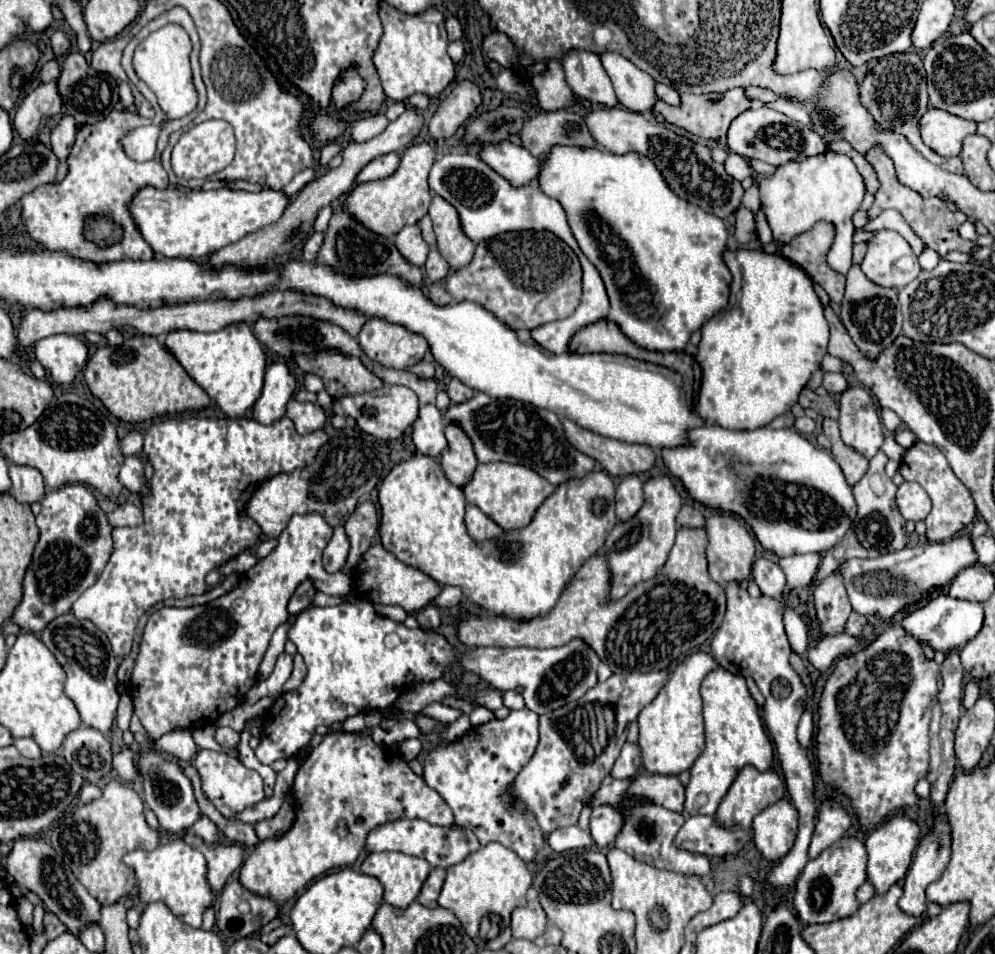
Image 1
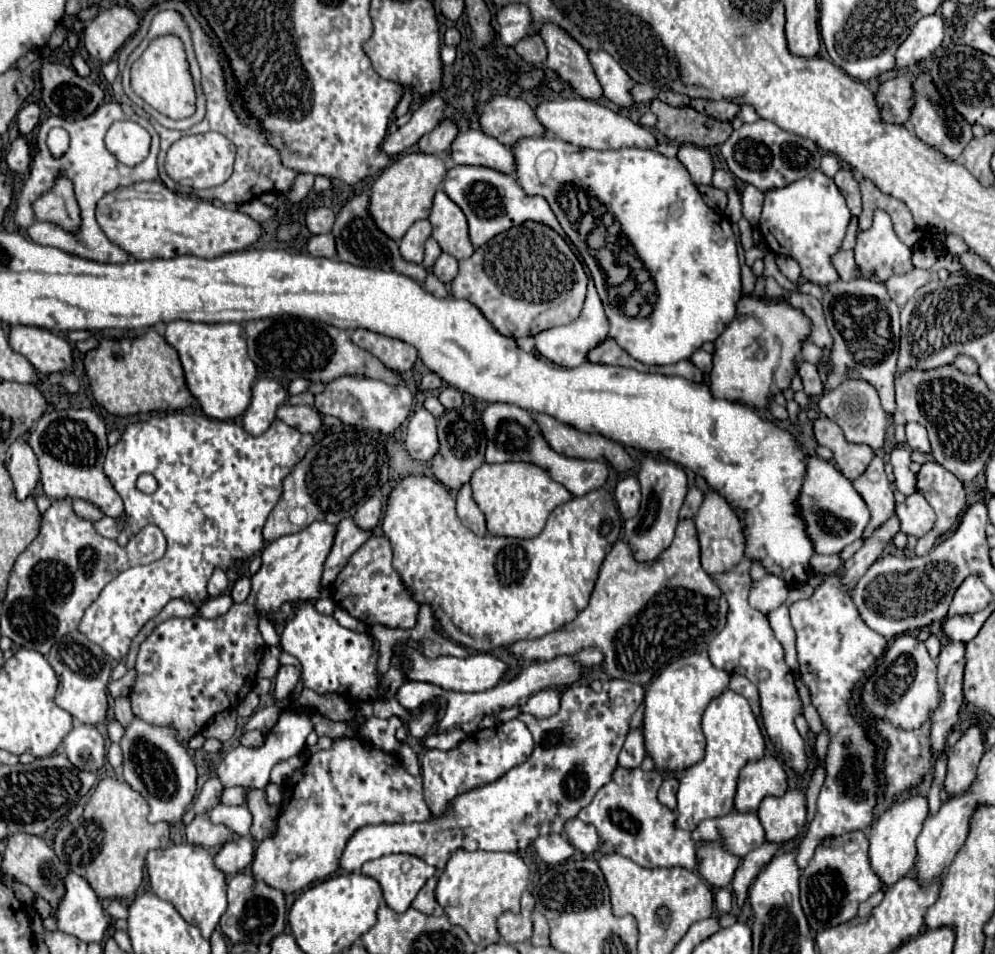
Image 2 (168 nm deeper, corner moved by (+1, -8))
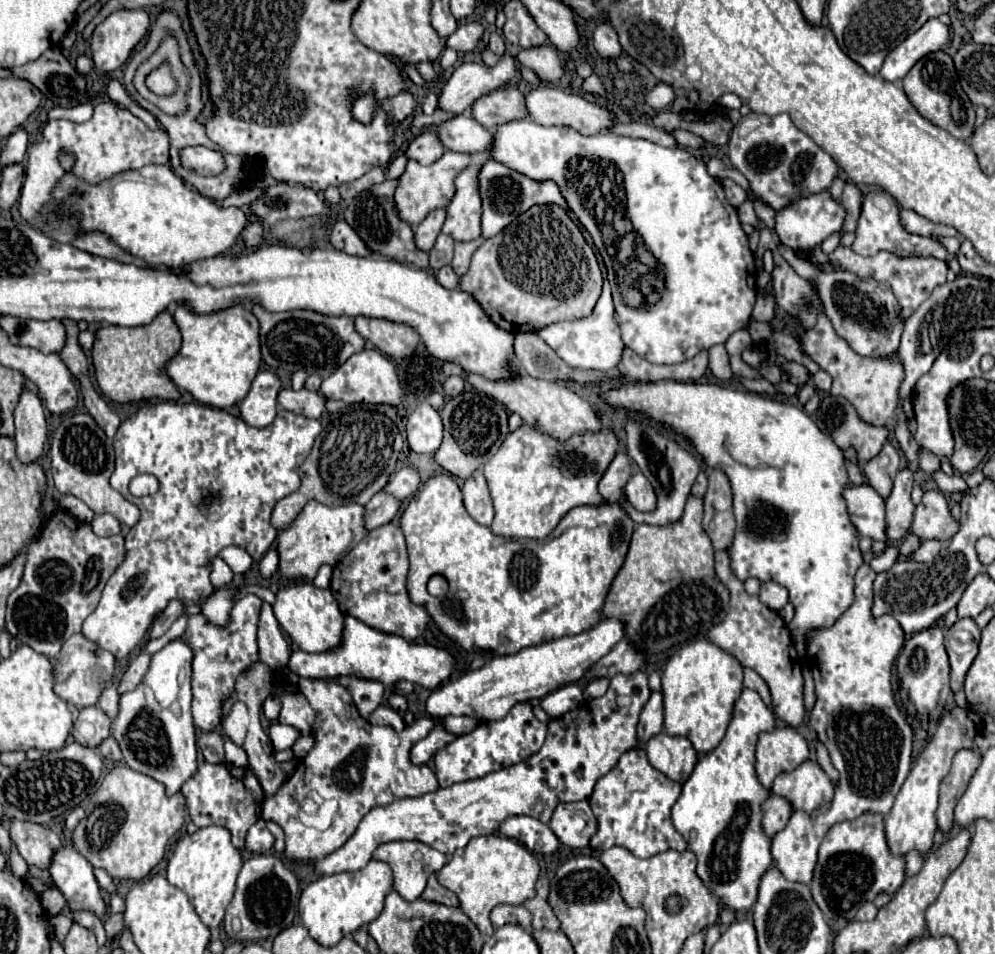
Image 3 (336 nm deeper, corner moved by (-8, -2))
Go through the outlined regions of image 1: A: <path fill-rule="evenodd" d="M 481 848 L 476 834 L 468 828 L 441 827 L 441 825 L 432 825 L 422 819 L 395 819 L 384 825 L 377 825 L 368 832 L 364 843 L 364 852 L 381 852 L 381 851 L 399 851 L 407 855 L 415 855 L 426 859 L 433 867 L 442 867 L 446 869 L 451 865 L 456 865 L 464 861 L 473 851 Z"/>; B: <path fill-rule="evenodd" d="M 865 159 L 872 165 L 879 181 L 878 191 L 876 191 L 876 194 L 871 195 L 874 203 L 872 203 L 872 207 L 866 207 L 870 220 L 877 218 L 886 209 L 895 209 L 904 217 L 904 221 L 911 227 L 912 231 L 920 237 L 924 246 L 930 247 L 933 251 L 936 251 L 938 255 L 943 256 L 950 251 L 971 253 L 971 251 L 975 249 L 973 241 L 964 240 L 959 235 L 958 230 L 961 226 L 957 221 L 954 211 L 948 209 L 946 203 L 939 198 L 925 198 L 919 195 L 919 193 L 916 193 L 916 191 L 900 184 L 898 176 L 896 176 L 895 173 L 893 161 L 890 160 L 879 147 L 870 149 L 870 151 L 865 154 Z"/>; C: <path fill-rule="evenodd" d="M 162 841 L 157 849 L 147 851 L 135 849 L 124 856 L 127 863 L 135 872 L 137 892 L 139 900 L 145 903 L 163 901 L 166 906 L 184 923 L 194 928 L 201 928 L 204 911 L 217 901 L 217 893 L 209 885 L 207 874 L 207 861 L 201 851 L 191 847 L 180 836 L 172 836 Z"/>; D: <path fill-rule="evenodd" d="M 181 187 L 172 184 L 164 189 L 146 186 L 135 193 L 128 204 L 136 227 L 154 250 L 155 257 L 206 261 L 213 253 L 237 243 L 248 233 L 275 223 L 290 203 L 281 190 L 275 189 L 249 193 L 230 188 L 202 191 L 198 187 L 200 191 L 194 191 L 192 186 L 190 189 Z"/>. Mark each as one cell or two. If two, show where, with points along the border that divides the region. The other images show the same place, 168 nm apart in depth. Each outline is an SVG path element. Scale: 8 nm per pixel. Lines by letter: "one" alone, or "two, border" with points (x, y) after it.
A: one
B: one
C: one
D: one

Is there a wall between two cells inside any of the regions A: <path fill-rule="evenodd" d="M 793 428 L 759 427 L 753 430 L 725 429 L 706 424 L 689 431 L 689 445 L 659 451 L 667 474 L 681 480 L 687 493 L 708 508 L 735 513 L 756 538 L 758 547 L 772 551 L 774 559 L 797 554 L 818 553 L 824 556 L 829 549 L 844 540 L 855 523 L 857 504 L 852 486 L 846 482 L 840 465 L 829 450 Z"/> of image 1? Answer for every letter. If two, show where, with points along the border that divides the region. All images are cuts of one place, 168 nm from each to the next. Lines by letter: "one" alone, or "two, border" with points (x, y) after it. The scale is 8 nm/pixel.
A: one

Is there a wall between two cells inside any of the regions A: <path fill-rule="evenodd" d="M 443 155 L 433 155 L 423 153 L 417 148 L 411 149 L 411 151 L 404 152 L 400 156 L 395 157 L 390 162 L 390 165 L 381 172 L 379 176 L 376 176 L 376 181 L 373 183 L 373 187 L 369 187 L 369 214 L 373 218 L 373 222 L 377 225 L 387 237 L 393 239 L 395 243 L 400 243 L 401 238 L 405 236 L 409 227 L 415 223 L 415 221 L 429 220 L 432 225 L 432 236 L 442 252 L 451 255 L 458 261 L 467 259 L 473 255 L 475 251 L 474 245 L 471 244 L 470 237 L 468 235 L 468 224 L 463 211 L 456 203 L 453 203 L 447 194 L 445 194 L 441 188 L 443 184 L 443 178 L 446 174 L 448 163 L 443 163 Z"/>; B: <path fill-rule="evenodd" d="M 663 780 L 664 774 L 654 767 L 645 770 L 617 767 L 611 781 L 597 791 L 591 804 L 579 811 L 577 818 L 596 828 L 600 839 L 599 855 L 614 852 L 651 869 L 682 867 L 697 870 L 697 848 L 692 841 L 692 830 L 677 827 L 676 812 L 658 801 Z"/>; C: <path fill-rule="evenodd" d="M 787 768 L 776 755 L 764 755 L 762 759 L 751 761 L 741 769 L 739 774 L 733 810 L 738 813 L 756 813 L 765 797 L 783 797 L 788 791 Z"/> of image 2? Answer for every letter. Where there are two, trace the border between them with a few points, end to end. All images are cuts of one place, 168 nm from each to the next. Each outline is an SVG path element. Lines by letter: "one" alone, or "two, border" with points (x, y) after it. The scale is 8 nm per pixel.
A: two, border (440, 186), (432, 198), (428, 219)
B: one
C: one

